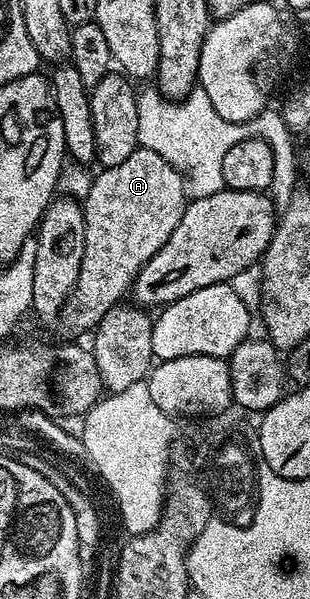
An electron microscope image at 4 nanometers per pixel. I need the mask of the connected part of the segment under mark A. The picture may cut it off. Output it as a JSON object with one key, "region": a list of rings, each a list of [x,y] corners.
{"region":[[[139,146],[127,162],[101,168],[92,177],[90,192],[83,199],[83,266],[73,293],[59,313],[59,320],[73,332],[95,329],[103,316],[132,289],[143,265],[160,250],[167,238],[171,238],[171,230],[179,226],[186,203],[185,177],[171,166],[171,162],[155,154],[155,150]]]}

